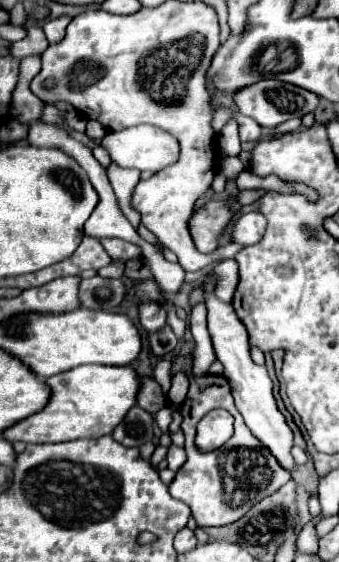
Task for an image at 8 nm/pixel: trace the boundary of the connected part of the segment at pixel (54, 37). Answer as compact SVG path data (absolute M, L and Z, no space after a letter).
M61 16L61 18L55 18L55 20L51 20L51 22L45 24L45 34L47 34L49 44L61 42L61 38L65 36L65 28L67 28L69 22L71 22L69 16Z

